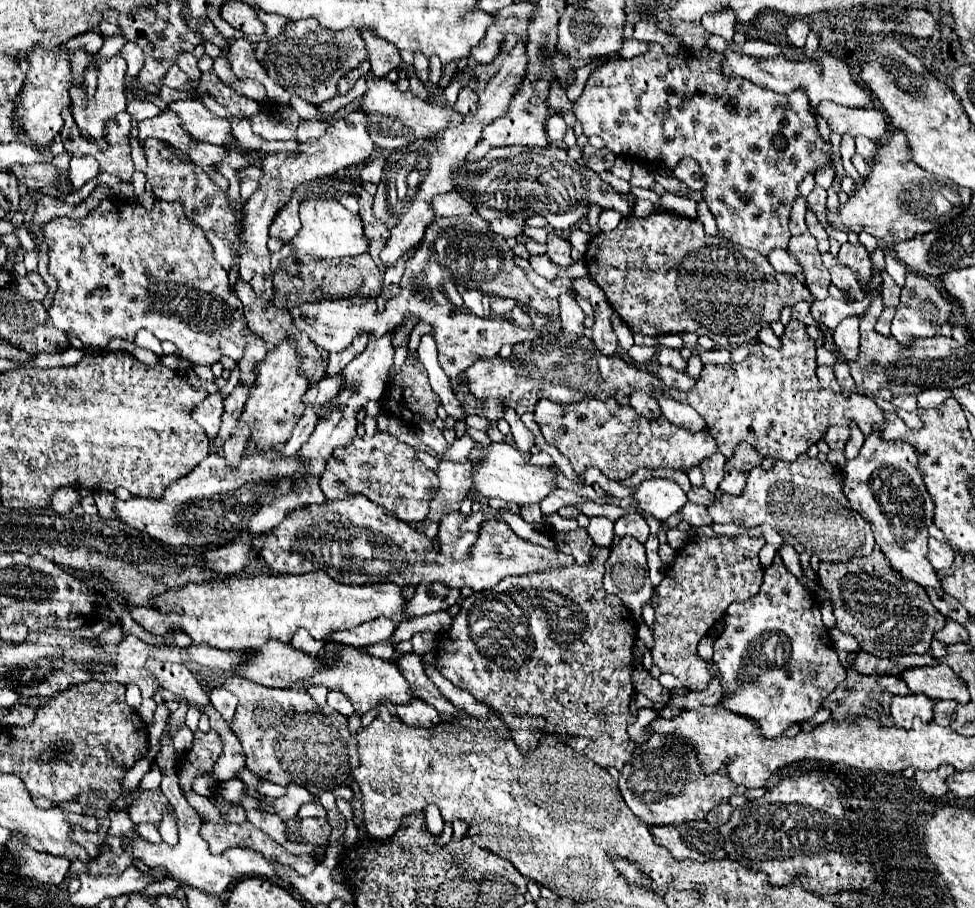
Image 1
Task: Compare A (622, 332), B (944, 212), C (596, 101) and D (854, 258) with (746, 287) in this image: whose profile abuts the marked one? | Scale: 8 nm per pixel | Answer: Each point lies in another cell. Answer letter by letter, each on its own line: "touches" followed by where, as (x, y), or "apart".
A: touches (624, 322)
B: apart
C: touches (742, 245)
D: apart

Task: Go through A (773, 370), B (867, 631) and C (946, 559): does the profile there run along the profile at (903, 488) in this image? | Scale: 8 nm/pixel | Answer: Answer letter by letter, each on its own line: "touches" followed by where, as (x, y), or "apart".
A: touches (872, 431)
B: touches (896, 569)
C: touches (927, 556)

